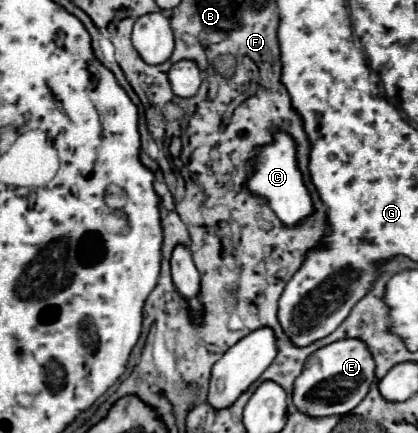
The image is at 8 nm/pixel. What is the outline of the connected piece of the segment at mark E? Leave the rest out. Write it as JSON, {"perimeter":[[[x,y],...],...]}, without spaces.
{"perimeter":[[[336,340],[308,356],[302,374],[294,384],[292,398],[296,408],[308,416],[342,416],[352,412],[366,398],[370,382],[374,382],[374,374],[376,362],[368,352],[368,344],[364,344],[364,340]]]}

